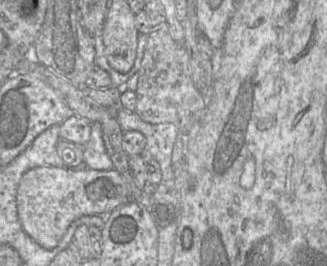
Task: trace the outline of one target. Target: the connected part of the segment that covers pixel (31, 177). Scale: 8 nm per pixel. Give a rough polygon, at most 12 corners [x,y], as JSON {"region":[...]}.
{"region":[[116,169],[22,176],[23,229],[55,249],[77,219],[134,200]]}

